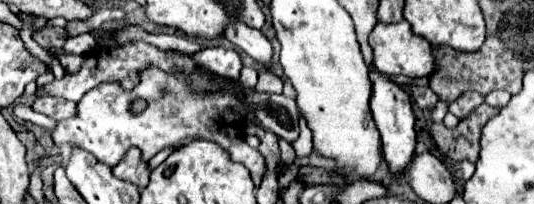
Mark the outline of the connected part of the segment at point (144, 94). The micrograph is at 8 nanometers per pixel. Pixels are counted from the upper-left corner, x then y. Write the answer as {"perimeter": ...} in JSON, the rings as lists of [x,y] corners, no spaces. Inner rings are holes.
{"perimeter":[[[149,66],[139,72],[139,84],[133,90],[121,88],[119,82],[103,82],[77,102],[77,114],[73,118],[57,124],[53,142],[57,146],[87,150],[103,164],[117,166],[133,146],[141,150],[141,160],[149,162],[167,146],[179,148],[185,138],[211,140],[227,150],[233,162],[243,164],[249,170],[255,188],[259,188],[266,163],[258,149],[250,147],[243,138],[243,118],[237,114],[241,100],[235,94],[235,82],[207,70],[205,78],[223,86],[219,86],[215,92],[195,92],[187,82],[183,82],[183,78],[187,78],[183,72],[175,76],[173,72],[163,72],[157,66]],[[133,98],[145,98],[149,104],[147,110],[141,114],[131,114],[129,104]]]}

